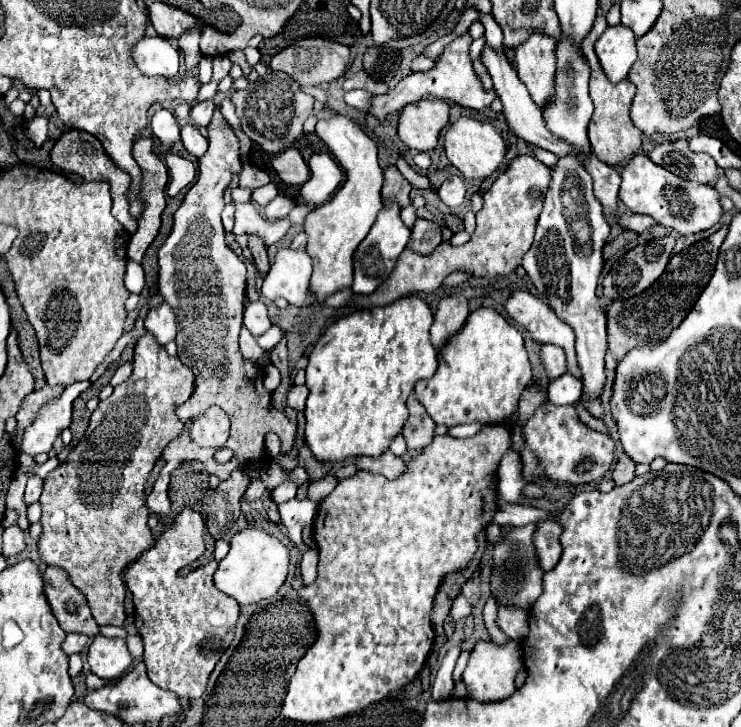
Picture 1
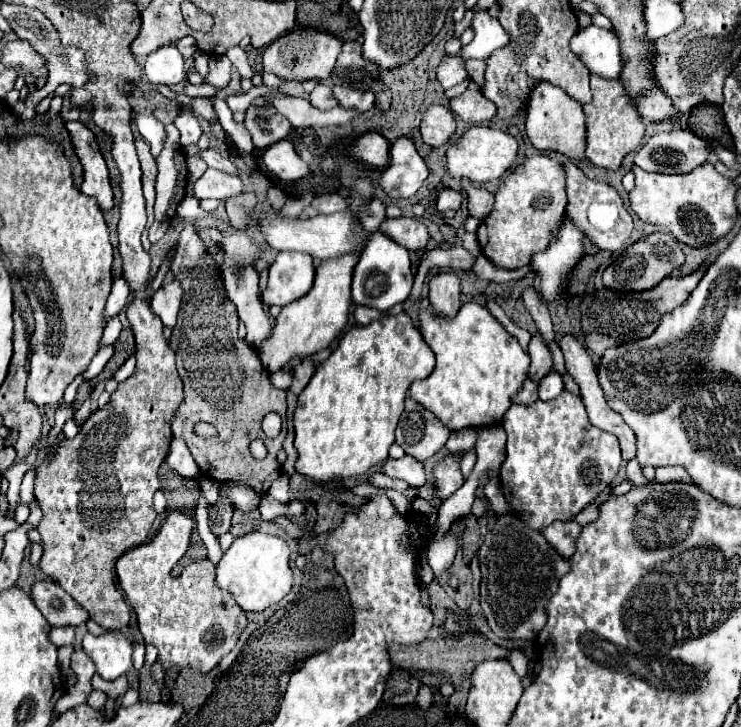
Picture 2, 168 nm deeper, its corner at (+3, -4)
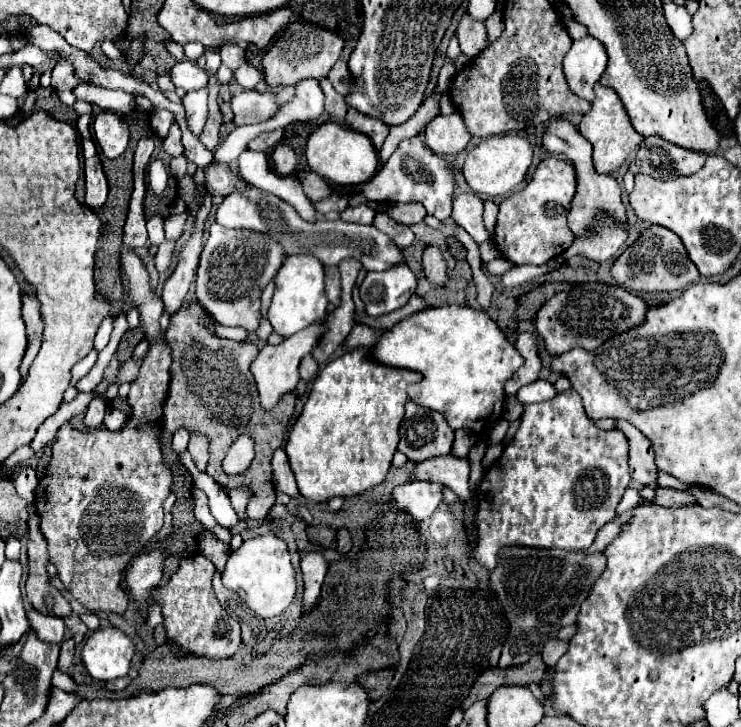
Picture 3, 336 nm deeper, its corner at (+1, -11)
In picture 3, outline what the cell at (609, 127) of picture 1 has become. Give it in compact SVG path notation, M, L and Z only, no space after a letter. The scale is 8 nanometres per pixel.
M599 82L595 84L595 100L593 100L593 108L591 112L587 112L581 122L579 122L579 132L593 144L593 164L595 170L601 174L613 174L631 152L635 152L641 142L643 136L639 132L635 132L635 128L629 122L629 116L619 100L619 96L615 94L615 90L601 86Z

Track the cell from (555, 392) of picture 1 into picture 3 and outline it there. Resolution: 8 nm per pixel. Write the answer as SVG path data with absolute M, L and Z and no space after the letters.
M537 380L535 384L529 384L527 388L521 388L521 390L517 392L517 396L519 396L519 400L521 400L523 404L547 402L547 400L551 400L551 398L557 396L557 390L555 390L555 386L553 386L551 382L547 382L547 380Z

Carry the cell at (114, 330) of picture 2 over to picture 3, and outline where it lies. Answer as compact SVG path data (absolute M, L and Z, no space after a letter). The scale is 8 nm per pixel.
M91 350L81 362L77 362L75 364L75 368L73 368L73 380L71 380L71 384L75 384L79 378L83 378L85 374L89 374L89 370L97 364L97 356L99 356L99 352L97 350Z

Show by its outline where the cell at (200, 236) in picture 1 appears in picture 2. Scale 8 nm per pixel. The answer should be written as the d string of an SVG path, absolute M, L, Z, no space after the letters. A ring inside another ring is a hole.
M187 225L181 231L171 271L185 289L179 319L169 339L177 355L179 377L185 385L185 399L171 421L173 435L185 439L201 473L219 483L249 483L257 495L265 495L271 483L281 475L277 453L283 449L283 439L287 435L287 393L271 385L257 349L237 337L237 311L225 295L217 263L209 257L193 225ZM271 411L283 417L283 435L277 435L275 439L267 439L261 429L263 417ZM197 421L211 423L217 429L217 435L211 439L197 437L193 433ZM253 439L261 439L269 451L263 461L257 461L249 451Z

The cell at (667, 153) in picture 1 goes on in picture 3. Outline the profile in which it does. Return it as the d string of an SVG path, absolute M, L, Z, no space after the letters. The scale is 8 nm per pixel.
M647 136L629 164L631 174L649 174L657 180L671 180L685 174L695 174L703 168L707 154L671 144L657 136Z

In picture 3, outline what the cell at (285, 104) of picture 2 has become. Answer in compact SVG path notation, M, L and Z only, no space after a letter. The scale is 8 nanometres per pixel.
M245 90L241 94L235 94L231 98L231 110L235 114L233 124L259 124L273 118L283 104L277 102L275 92L257 92L257 90Z

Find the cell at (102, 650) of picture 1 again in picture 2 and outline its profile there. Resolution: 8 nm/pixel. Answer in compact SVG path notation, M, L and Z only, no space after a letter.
M107 631L103 635L87 633L83 637L83 649L103 679L117 679L133 667L133 643L119 631Z

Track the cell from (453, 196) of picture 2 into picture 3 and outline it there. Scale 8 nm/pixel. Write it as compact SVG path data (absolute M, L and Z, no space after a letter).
M459 194L453 198L451 218L467 230L467 234L477 242L489 240L489 232L483 224L483 200L477 194Z

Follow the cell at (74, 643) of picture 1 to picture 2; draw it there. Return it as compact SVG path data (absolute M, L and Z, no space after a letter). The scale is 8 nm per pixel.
M51 627L51 631L49 631L49 639L51 639L57 647L73 645L73 641L75 641L73 627Z

